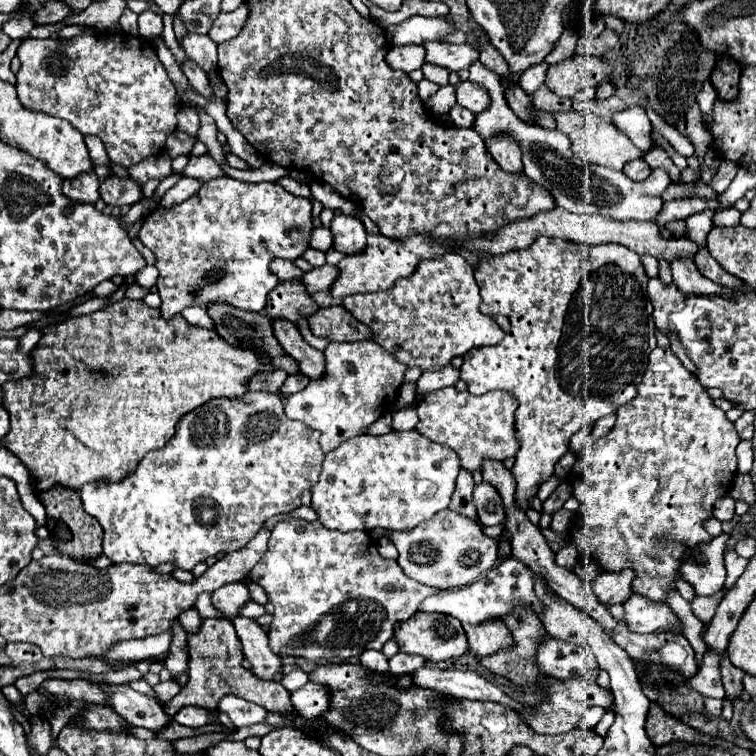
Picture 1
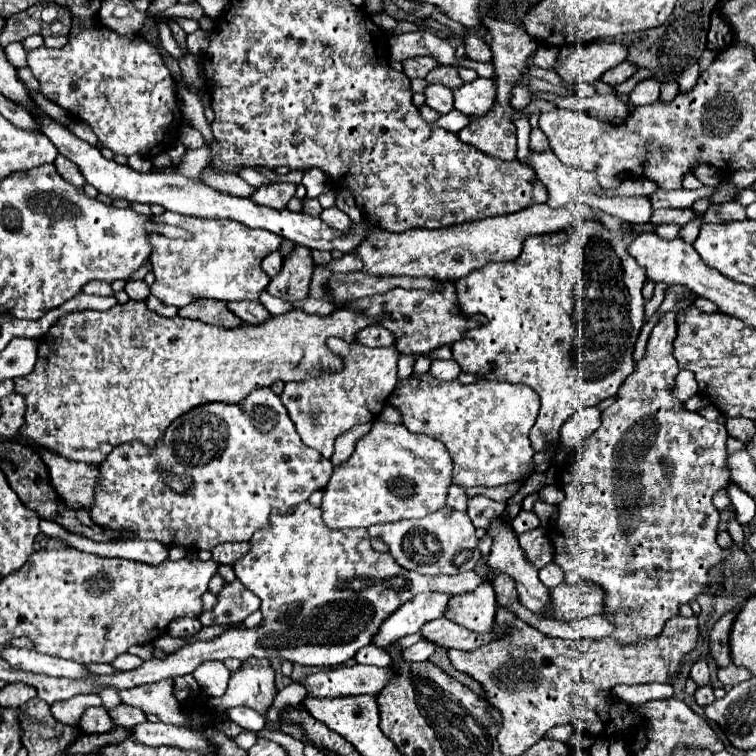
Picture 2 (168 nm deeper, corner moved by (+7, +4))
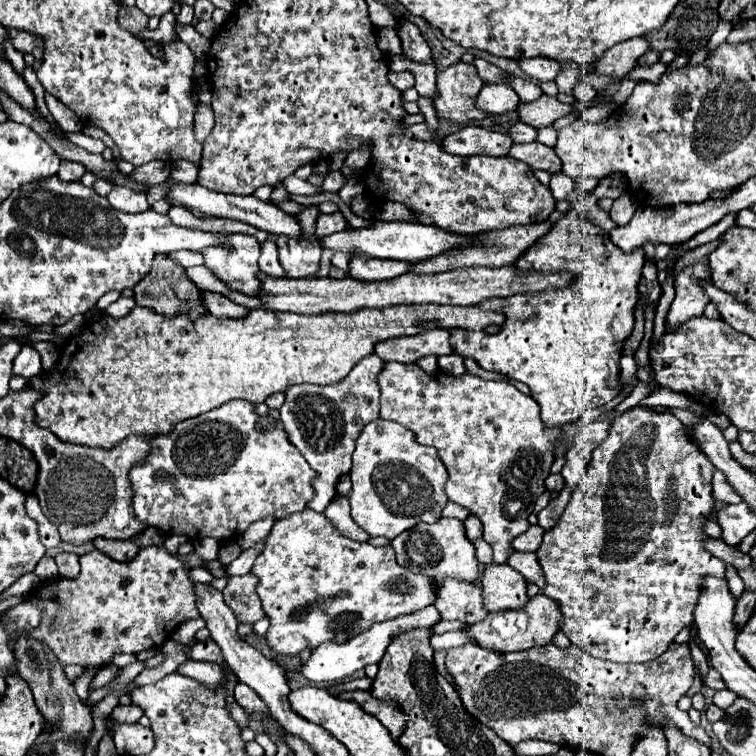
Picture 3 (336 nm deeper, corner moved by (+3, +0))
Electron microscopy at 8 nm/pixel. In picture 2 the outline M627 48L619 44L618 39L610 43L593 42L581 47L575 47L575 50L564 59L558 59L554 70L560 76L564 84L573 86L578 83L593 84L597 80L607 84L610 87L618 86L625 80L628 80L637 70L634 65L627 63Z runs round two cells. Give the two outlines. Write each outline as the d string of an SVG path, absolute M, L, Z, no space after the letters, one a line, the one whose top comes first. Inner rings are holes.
M618 39L610 43L593 42L575 50L564 59L558 59L554 70L564 84L593 84L600 80L604 72L626 61L627 48Z
M624 61L615 66L615 68L610 68L610 70L604 72L604 75L600 78L600 82L610 87L618 86L618 84L622 84L622 82L628 80L636 71L634 65Z

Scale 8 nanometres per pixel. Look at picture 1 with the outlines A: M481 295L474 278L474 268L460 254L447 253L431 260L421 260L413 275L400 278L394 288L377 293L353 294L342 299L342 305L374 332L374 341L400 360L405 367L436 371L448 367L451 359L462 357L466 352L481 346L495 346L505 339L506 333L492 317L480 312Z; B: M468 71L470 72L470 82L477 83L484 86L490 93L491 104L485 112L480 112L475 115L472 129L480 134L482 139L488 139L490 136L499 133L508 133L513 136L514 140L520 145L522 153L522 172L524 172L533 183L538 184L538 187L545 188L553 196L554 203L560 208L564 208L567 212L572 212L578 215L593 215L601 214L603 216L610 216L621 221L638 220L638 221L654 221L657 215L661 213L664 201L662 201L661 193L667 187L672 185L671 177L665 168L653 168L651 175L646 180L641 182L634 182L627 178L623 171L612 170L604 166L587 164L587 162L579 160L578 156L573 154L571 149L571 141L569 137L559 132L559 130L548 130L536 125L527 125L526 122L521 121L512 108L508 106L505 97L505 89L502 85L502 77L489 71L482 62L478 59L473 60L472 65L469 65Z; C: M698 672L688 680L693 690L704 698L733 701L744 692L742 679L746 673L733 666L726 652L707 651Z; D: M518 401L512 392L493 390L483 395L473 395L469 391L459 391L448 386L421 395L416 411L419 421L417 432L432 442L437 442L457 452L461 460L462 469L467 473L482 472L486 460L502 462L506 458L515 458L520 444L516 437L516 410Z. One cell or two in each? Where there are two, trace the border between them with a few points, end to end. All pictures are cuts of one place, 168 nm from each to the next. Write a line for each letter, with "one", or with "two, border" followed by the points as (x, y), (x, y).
A: one
B: one
C: two, border (721, 654), (718, 668), (725, 697)
D: one

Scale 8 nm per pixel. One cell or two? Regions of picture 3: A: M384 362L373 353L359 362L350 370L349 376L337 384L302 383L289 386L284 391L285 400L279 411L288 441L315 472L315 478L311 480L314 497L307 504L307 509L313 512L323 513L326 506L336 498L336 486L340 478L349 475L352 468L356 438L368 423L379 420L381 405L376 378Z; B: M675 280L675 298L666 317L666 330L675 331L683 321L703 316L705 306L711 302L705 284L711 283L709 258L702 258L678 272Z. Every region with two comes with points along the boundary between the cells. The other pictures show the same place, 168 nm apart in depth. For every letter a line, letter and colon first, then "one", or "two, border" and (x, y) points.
A: one
B: one

